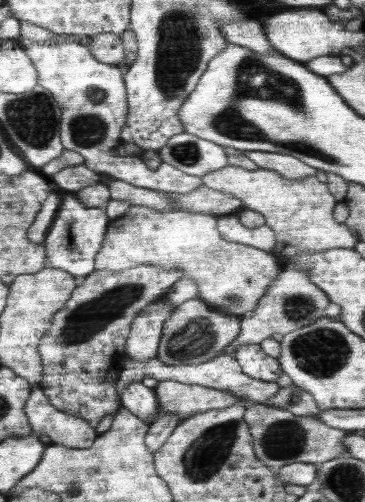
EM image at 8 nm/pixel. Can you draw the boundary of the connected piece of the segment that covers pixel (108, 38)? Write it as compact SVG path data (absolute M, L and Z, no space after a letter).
M100 33L94 36L88 36L85 45L89 47L91 55L97 60L108 61L123 72L129 69L129 65L125 65L125 51L121 41L121 36L114 33Z

